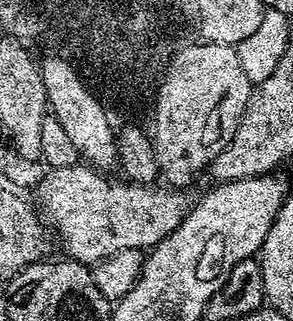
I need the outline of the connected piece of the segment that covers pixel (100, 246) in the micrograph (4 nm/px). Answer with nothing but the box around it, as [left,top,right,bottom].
[39,162,190,266]

